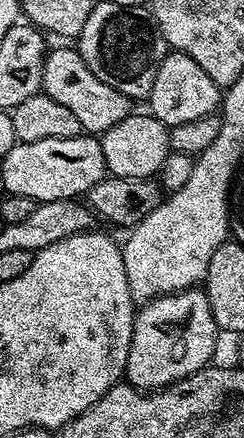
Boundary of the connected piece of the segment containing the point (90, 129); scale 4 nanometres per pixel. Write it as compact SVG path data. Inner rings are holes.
M52 46L43 56L41 91L73 112L77 116L77 121L81 121L83 131L87 133L102 133L113 129L117 121L125 121L125 117L133 111L133 101L125 97L125 93L117 93L113 85L105 85L101 77L94 75L74 46Z

